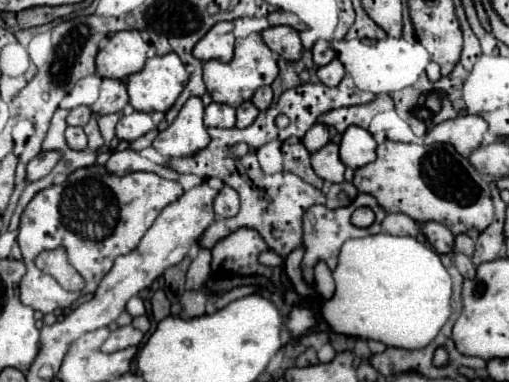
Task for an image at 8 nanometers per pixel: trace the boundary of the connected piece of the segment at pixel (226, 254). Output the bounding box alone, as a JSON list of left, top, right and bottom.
[211,228,269,276]

